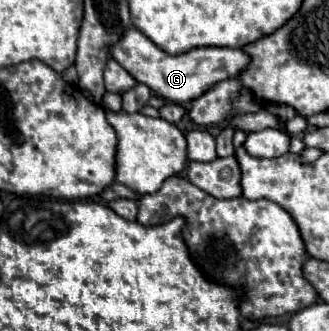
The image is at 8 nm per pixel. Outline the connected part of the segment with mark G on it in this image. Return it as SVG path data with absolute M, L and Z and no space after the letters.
M129 26L121 40L109 48L109 54L137 82L147 84L161 98L179 104L193 100L193 96L201 96L201 92L205 92L209 84L217 84L217 80L235 78L237 72L241 72L241 68L249 64L249 56L245 56L245 52L239 48L193 48L181 56L171 56L157 48L147 36L143 36L133 26Z

